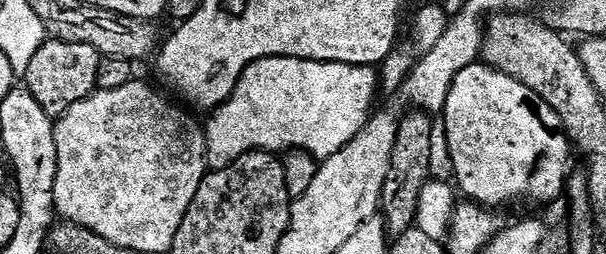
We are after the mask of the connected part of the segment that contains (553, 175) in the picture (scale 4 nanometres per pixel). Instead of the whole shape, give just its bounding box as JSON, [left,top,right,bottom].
[443,64,571,208]

